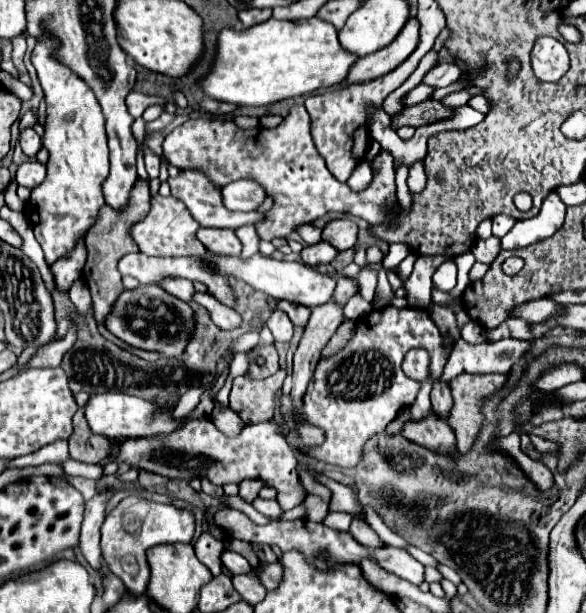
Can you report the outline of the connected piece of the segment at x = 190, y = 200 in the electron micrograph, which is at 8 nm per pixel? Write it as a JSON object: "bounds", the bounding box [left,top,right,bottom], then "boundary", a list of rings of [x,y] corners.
{"bounds":[169,170,265,228],"boundary":[[[183,170],[177,178],[169,178],[171,194],[181,200],[191,216],[201,226],[213,228],[241,228],[247,224],[259,224],[265,220],[261,212],[227,212],[223,208],[219,188],[215,188],[201,172]]]}

